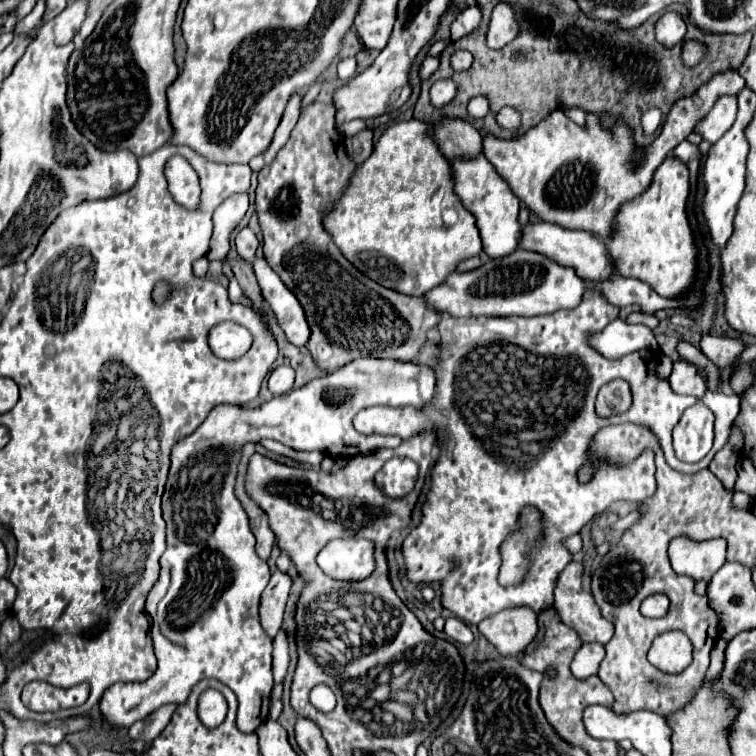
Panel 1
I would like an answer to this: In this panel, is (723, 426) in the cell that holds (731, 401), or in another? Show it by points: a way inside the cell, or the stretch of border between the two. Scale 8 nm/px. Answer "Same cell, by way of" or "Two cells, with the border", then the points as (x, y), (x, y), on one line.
Same cell, by way of (723, 414)

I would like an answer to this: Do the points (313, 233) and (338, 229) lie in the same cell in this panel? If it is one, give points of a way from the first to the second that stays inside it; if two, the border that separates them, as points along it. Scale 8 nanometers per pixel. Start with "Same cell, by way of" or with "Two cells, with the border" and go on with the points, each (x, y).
Two cells, with the border (343, 190), (341, 196), (333, 203), (331, 210), (328, 210), (321, 217), (321, 225), (332, 237), (342, 256), (345, 256), (346, 260), (354, 266)

